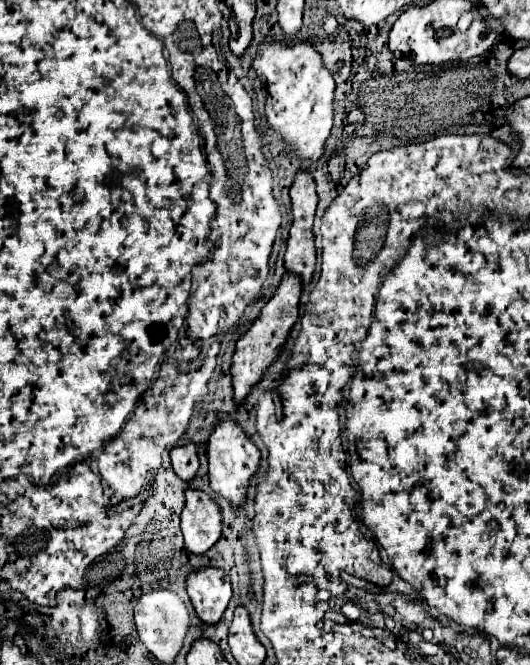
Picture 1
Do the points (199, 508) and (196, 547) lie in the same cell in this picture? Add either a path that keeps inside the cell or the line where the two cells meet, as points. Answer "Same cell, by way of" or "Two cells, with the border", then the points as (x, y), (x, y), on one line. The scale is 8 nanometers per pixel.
Same cell, by way of (195, 539)

